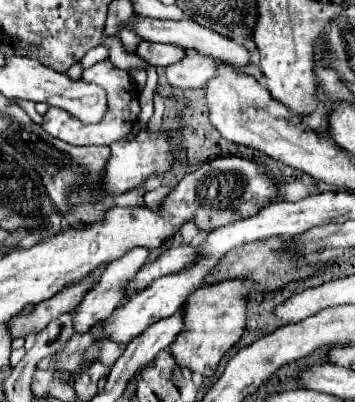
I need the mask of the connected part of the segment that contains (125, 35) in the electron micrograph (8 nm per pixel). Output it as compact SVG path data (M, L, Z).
M120 29L118 37L120 37L120 41L122 41L122 47L124 47L126 53L130 53L130 55L136 53L138 43L142 41L142 37L138 37L138 33L134 33L132 29Z

